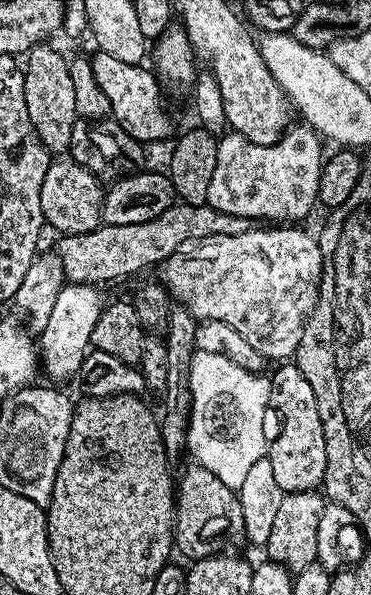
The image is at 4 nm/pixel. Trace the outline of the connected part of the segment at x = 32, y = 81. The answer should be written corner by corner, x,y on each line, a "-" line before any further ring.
50,43
34,45
25,56
23,85
25,86
25,110
29,110
29,122
33,122
37,138
47,151
63,154
71,147
73,126
77,119
77,101
73,98
73,78
68,57
63,57

